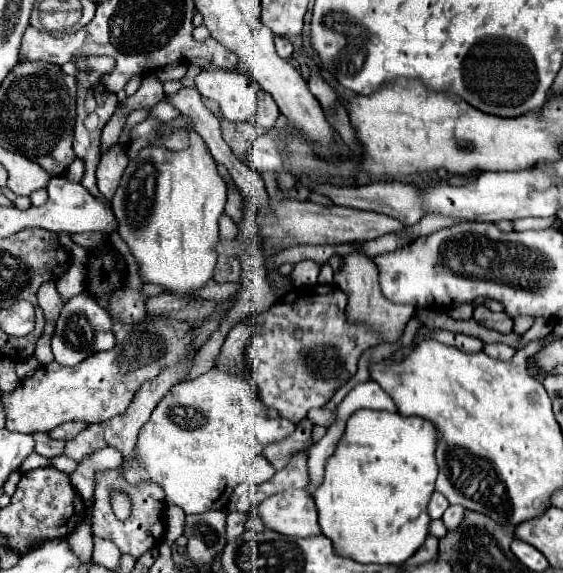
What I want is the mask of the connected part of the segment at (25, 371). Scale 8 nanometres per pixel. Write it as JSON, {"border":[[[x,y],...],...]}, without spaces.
{"border":[[[30,357],[30,359],[16,365],[16,373],[20,379],[24,379],[24,377],[30,377],[36,371],[36,367],[38,367],[38,361],[34,357]]]}

